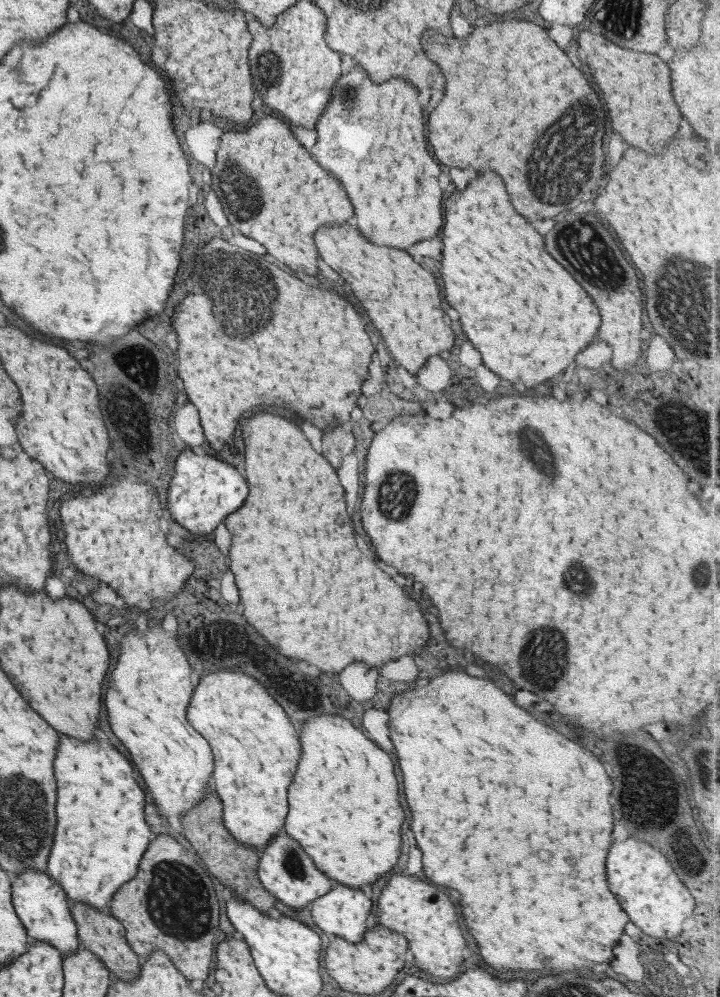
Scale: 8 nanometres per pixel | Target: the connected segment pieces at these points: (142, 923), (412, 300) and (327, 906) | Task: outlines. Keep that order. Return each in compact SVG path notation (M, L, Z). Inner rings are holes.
M158 835L148 846L134 880L129 880L118 888L118 892L109 902L108 910L123 925L128 944L142 962L148 960L154 951L162 951L187 980L204 981L208 978L210 964L213 964L214 938L221 932L218 906L220 904L216 890L212 878L206 875L206 870L188 856L186 848L176 839L169 835Z
M350 224L320 228L314 238L322 260L336 270L346 284L350 284L350 290L364 306L370 322L378 328L390 354L402 364L402 368L417 375L430 356L450 351L454 332L448 324L444 324L438 284L430 272L412 260L410 254L374 246Z
M335 884L330 892L313 900L311 914L316 926L327 936L342 938L348 942L358 943L364 939L368 930L368 917L371 916L372 900L364 895L360 888Z

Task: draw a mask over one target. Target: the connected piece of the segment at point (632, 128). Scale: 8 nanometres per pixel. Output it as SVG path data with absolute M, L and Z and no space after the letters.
M593 28L580 32L578 42L580 48L586 52L596 86L606 100L614 130L622 134L624 142L638 146L648 154L662 152L668 140L678 132L682 120L680 110L672 98L668 64L654 54L642 54L612 44Z

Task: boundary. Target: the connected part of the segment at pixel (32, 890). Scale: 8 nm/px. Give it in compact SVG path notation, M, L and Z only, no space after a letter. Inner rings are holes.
M32 870L24 872L12 884L12 900L14 900L16 914L24 922L30 940L50 944L60 952L62 958L74 953L81 946L67 896L62 887L56 884L48 874L40 874L40 872L32 872Z

